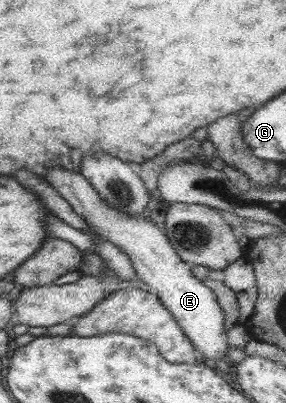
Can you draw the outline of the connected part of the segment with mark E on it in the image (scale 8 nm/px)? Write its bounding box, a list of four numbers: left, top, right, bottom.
[45,169,229,360]

